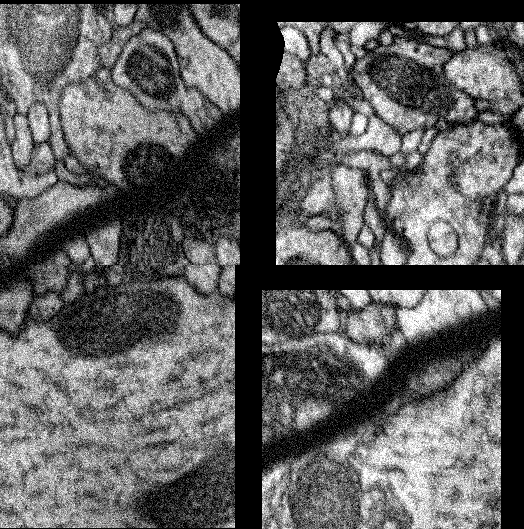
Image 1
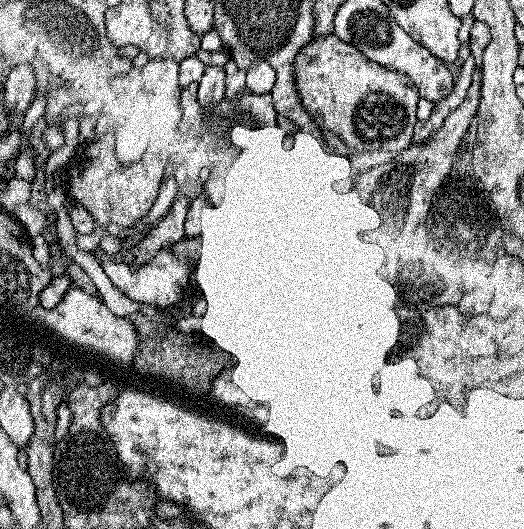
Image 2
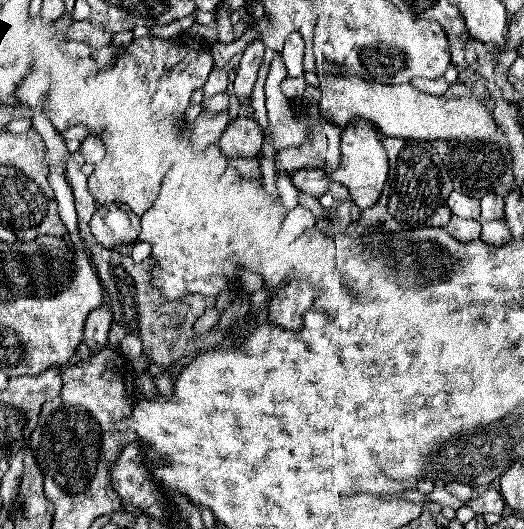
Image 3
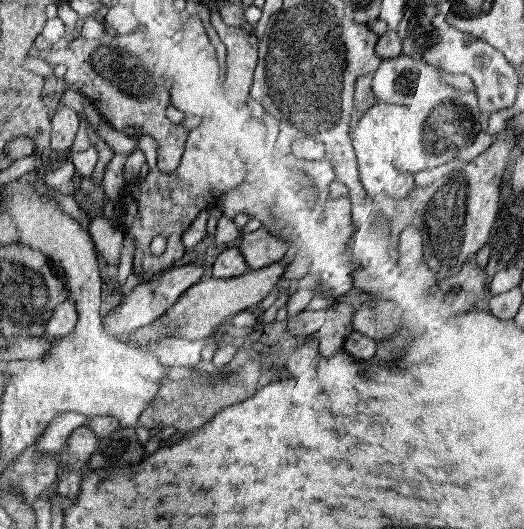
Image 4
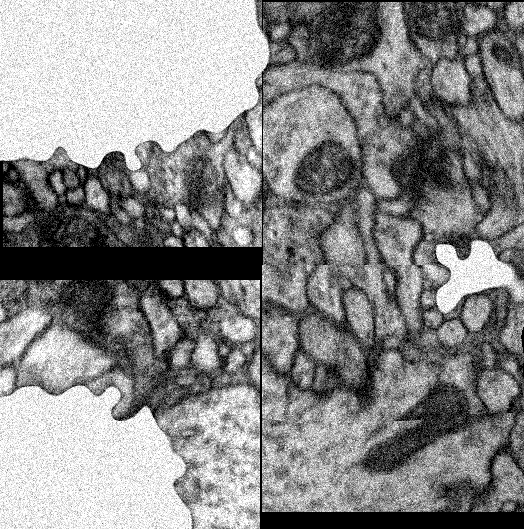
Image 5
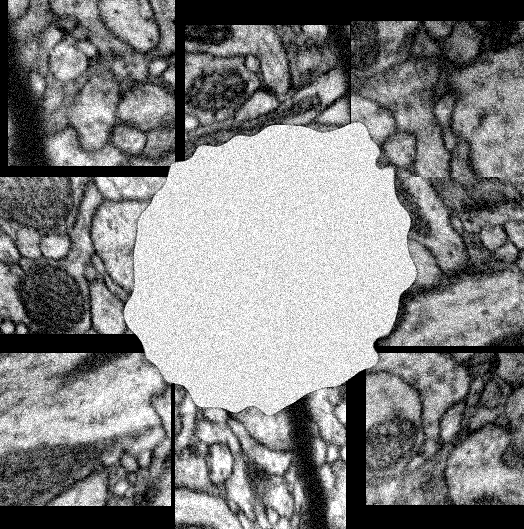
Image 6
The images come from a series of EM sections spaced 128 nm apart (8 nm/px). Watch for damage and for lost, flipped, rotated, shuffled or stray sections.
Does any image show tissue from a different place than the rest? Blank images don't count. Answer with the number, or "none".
none

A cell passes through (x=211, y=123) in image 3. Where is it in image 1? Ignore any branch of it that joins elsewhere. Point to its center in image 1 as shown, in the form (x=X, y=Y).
(x=517, y=229)

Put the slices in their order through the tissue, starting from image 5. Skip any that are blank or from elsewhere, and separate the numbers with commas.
5, 6, 4, 2, 1, 3

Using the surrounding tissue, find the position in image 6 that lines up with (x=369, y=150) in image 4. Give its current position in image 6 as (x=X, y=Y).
(x=112, y=244)

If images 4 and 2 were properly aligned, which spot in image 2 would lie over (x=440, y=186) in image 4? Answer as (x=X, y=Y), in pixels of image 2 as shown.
(x=374, y=179)

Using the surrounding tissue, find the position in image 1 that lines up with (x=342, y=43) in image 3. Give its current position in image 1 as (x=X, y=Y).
(x=98, y=154)

